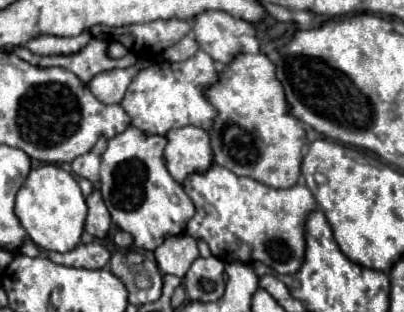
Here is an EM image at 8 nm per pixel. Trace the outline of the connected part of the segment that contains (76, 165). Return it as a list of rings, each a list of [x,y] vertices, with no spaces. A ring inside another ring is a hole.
[[[99,138],[99,142],[83,156],[77,156],[73,162],[71,162],[71,168],[77,176],[81,178],[87,178],[91,180],[95,186],[99,184],[99,162],[101,162],[101,154],[103,150],[107,148],[107,140],[105,138]]]

